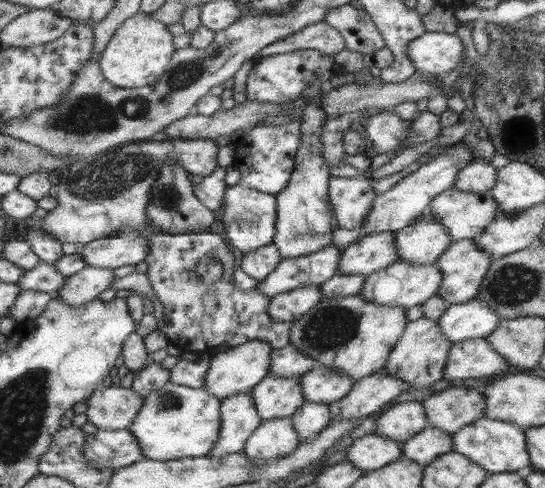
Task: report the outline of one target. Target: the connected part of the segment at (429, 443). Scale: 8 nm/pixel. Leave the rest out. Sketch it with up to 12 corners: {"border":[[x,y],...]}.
{"border":[[427,426],[398,442],[402,457],[423,467],[453,451],[452,434]]}

